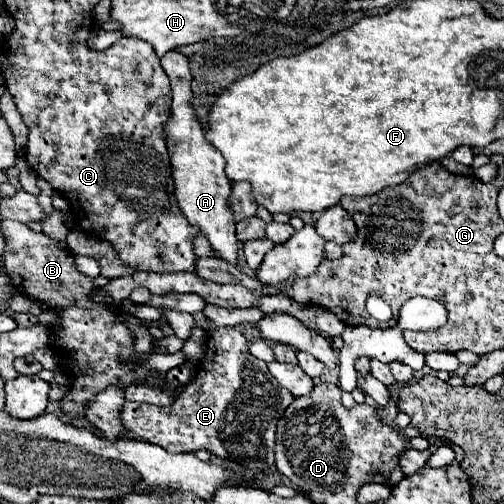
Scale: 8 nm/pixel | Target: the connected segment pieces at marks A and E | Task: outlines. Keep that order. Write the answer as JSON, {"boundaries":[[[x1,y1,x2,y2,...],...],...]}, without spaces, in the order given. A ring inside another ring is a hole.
{"boundaries":[[[169,51,161,57,161,67,165,69,171,91,173,91,173,105,171,105,171,119,167,123,169,135,169,151,173,163,173,179,175,179,175,199,185,213,187,221,193,227,201,229,201,235,211,243,215,257,227,261,231,265,237,263,239,241,235,237,235,223,233,213,229,209,231,197,231,181,225,177,225,159,223,155,205,141,205,131,201,131,201,123,195,117,193,107,189,105,191,99,191,71,189,61,185,55,177,51]],[[223,327,209,333,207,353,203,363,199,365,193,381,185,385,185,391,175,399,169,407,157,407,151,403,125,403,121,411,123,425,143,441,163,447,171,453,193,453,199,449,207,449,211,455,221,459,235,461,237,465,251,469,255,473,263,473,275,469,275,431,283,411,293,403,293,395,285,391,265,369,265,363,255,359,247,349,247,339,233,327]]]}

